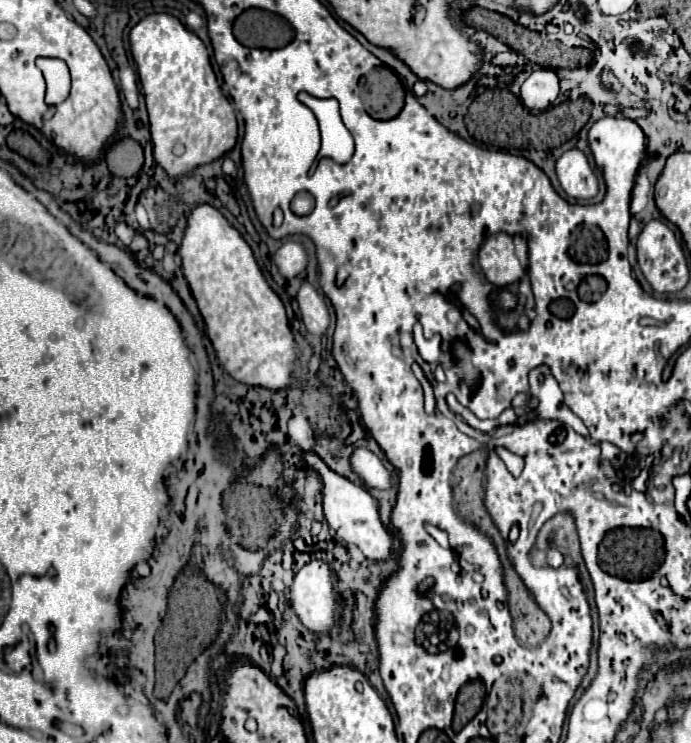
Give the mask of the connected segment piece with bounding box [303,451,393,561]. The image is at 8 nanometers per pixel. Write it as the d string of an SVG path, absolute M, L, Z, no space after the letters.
M311 451L305 453L303 461L309 469L319 471L319 475L323 479L323 513L325 513L329 527L347 543L357 545L367 559L385 561L393 551L393 535L385 529L385 525L379 517L379 505L371 497L371 493L365 487L355 485L349 479L331 471L317 453L311 453Z

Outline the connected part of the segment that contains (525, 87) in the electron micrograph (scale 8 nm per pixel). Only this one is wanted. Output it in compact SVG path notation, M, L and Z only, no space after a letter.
M537 69L521 85L521 101L531 111L545 111L557 99L557 73Z

